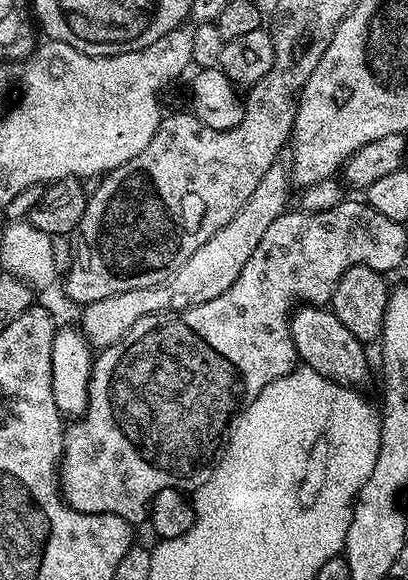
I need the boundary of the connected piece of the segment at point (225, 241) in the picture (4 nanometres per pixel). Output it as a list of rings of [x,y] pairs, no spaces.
[[[277,162],[262,174],[262,182],[258,182],[258,190],[246,198],[246,206],[218,230],[218,234],[210,234],[170,278],[154,286],[138,286],[138,290],[126,290],[122,294],[114,294],[110,298],[102,298],[98,302],[83,305],[78,321],[85,340],[93,349],[103,350],[114,346],[138,322],[138,318],[153,316],[159,312],[180,312],[183,308],[193,308],[202,302],[210,302],[210,298],[218,298],[218,294],[226,294],[230,286],[234,286],[234,278],[242,274],[242,266],[250,262],[258,242],[266,235],[266,230],[289,207],[288,188],[290,189],[290,168],[287,163]]]

